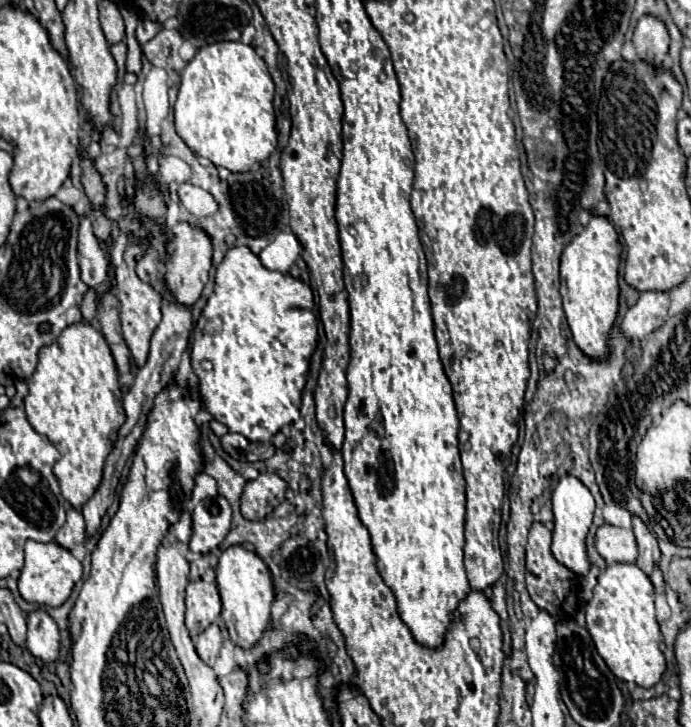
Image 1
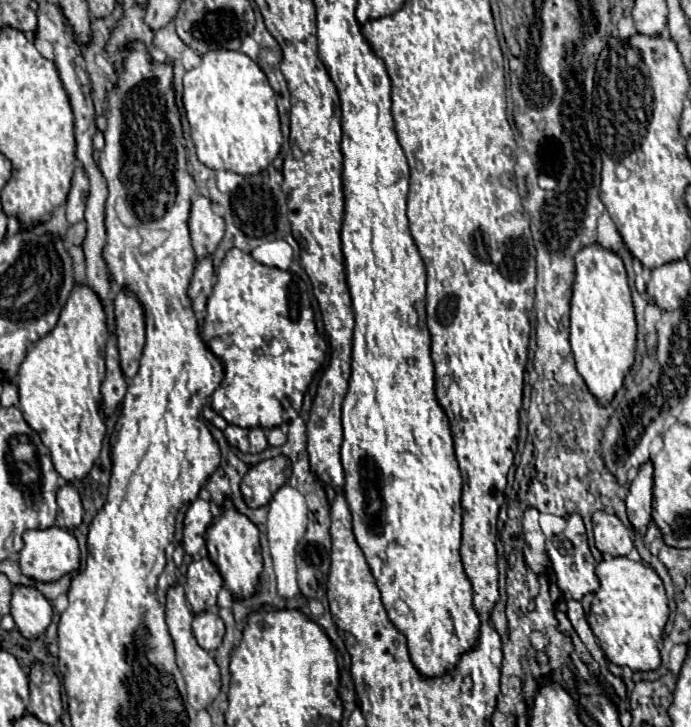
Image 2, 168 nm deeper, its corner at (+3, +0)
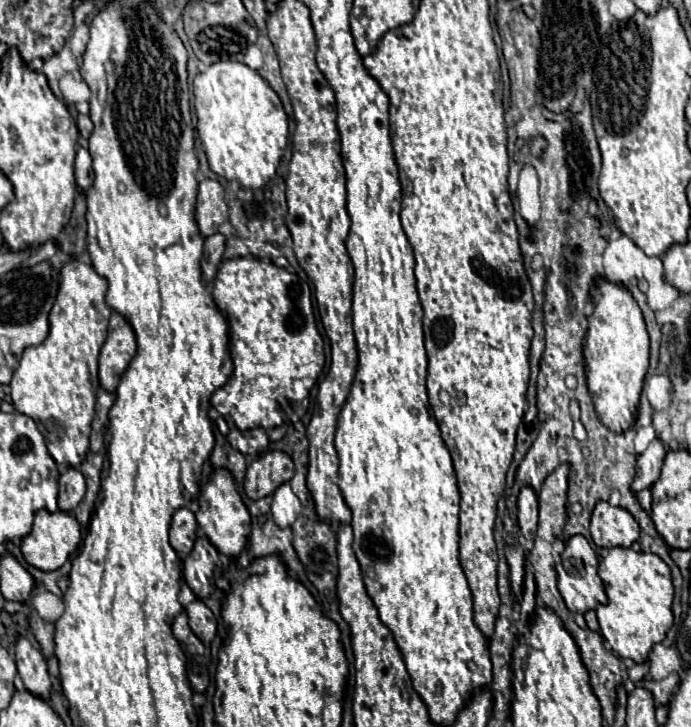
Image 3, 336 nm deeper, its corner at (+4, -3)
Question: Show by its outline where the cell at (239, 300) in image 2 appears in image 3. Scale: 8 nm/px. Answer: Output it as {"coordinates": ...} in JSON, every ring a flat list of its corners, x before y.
{"coordinates":[[255,257,225,259,219,265,217,277,213,281,213,299,229,319,233,377,213,393,211,405,225,417,231,427,239,429,273,429,287,421,301,419,309,407,309,391,325,363,323,337,317,331,309,285,295,273,289,273,271,261,265,263]]}

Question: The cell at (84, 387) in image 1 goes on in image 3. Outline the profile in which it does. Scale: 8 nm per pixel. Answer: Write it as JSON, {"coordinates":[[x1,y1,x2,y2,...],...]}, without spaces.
{"coordinates":[[77,257,59,271,59,291,49,313,49,335,41,345,27,347,11,379,11,397,19,413,31,417,45,437,51,457,67,467,83,463,89,451,91,421,95,417,95,395,99,391,97,357,111,309,105,303,107,281]]}

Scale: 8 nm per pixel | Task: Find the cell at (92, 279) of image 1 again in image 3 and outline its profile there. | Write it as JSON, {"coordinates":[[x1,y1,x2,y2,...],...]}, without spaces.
{"coordinates":[[85,147,77,149,77,159,75,159,75,179,81,189,89,189,93,183,93,171,91,171,91,155]]}

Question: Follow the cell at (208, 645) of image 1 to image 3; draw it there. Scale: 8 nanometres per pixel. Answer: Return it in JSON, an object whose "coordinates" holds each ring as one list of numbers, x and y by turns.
{"coordinates":[[197,599,185,607,185,613,189,617,189,623,191,623,191,629,195,631,195,635,199,635,199,639,203,639,203,643,209,643,217,631,217,621,215,621,215,615,211,613,211,609,203,601]]}

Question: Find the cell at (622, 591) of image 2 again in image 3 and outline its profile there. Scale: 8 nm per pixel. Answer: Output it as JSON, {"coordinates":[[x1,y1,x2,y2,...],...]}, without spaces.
{"coordinates":[[611,547,599,563,599,577,603,579,609,597,607,605,597,607,601,635,619,657,643,663,651,647,663,641,667,629,673,625,673,583,669,565,653,553,637,553,629,547]]}

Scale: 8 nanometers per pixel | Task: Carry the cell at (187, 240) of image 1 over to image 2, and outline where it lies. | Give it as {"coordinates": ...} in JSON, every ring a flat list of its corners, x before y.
{"coordinates":[[196,196,192,200,188,228,196,260,202,260,212,254,224,236,224,220,212,212,210,200,204,196]]}

